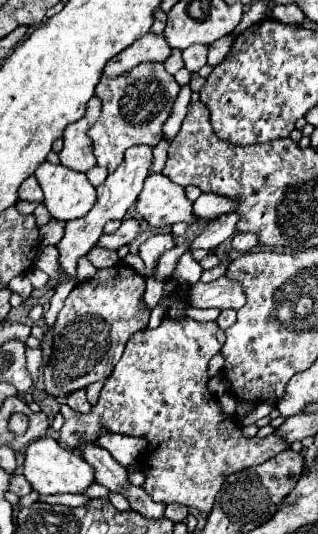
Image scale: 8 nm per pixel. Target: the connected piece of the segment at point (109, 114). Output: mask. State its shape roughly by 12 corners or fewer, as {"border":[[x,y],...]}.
{"border":[[162,62],[100,78],[88,130],[108,174],[156,146],[178,82]]}

